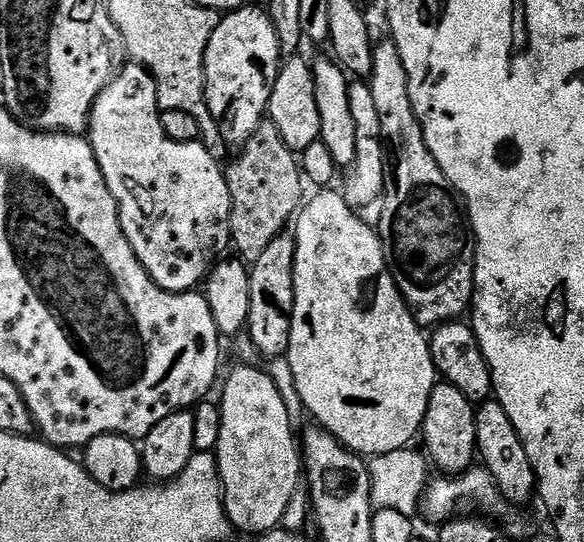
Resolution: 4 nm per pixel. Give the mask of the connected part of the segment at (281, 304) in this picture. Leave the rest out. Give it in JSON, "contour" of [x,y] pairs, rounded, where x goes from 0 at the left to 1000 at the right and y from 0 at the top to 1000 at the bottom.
{"contour":[[[498,426],[481,428],[462,454],[455,454],[449,476],[428,494],[428,572],[421,600],[421,620],[452,657],[485,659],[493,648],[500,574],[503,572],[503,506],[507,504],[507,437]]]}

